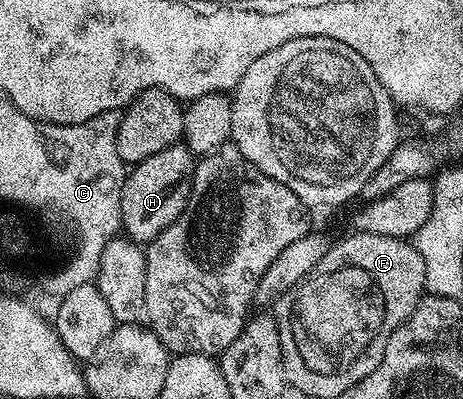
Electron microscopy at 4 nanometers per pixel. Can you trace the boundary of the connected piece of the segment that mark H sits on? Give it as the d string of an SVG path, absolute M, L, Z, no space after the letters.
M176 143L138 162L127 174L122 187L121 225L128 240L148 245L183 214L191 193L195 155L186 144Z

